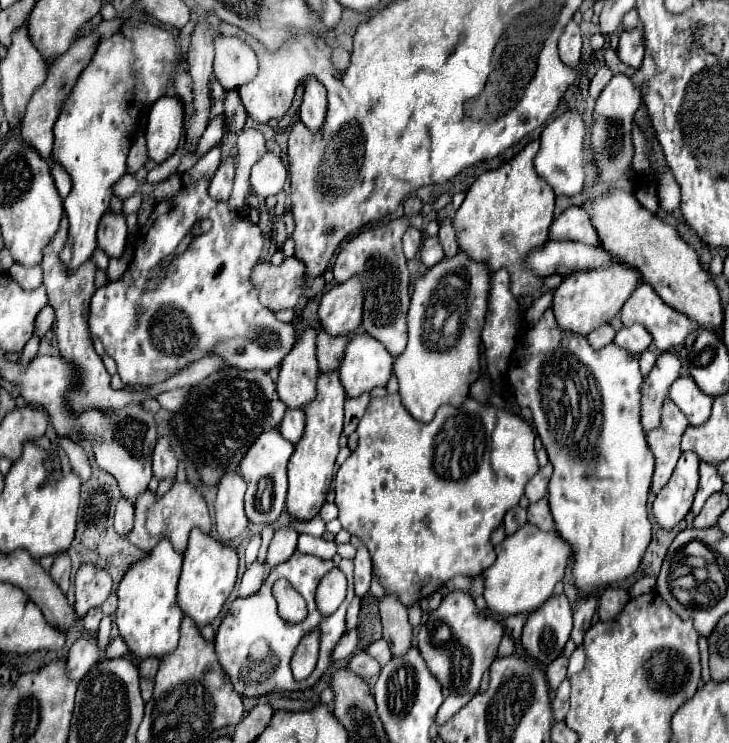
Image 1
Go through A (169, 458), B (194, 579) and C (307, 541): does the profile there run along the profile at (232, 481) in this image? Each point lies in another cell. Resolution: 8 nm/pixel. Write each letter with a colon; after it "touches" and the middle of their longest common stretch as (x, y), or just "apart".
A: apart
B: touches (220, 539)
C: apart

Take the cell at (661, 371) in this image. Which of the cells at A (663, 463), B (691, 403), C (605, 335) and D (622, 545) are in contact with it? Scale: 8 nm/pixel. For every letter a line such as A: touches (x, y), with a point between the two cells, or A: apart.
A: touches (660, 418)
B: touches (671, 385)
C: apart
D: touches (640, 408)

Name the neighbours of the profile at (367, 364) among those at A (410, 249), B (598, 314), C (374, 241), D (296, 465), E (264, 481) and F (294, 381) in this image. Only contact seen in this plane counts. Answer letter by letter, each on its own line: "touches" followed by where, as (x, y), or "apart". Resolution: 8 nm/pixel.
A: apart
B: apart
C: touches (381, 343)
D: touches (341, 383)
E: apart
F: apart

